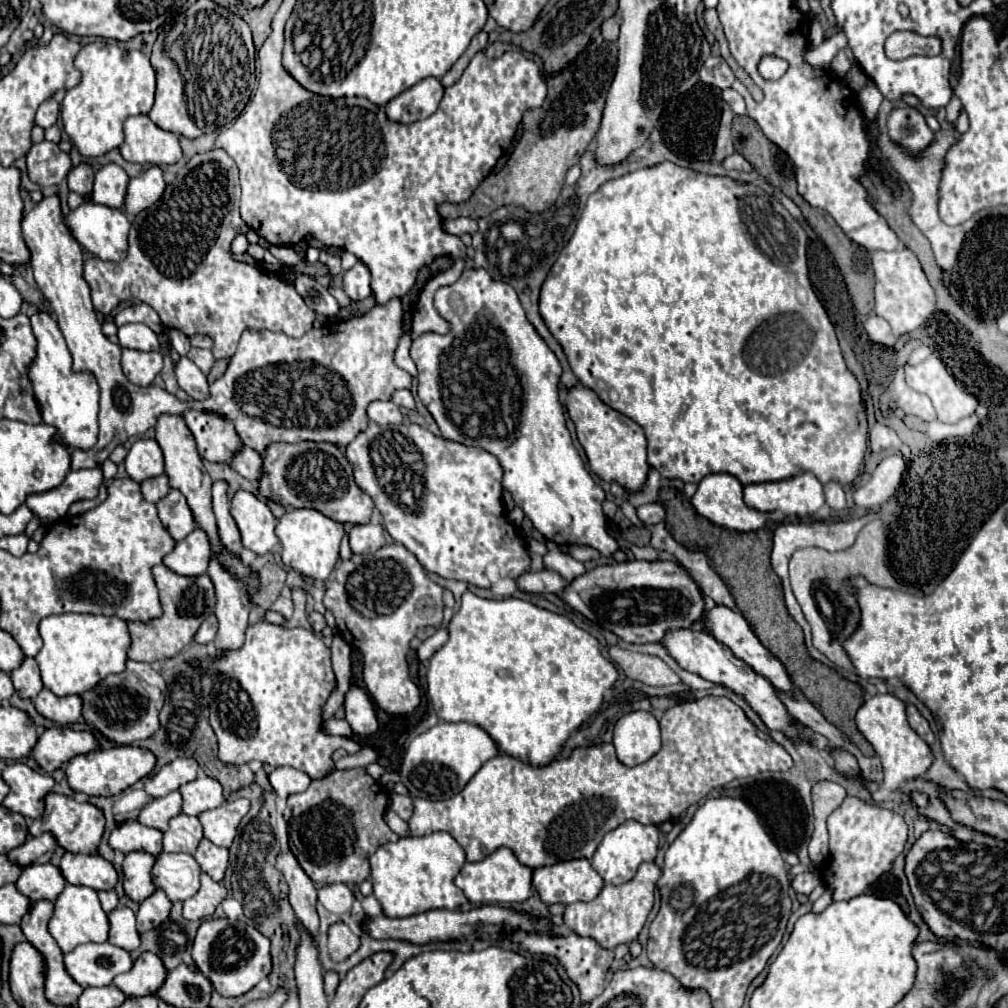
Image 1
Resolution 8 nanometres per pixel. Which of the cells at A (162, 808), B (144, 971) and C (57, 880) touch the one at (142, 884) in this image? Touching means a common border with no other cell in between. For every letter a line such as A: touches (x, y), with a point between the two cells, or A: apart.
A: apart
B: apart
C: apart

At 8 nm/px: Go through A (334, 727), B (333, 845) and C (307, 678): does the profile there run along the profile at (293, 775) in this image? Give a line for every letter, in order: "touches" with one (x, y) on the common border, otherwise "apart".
A: apart
B: touches (300, 791)
C: touches (295, 769)

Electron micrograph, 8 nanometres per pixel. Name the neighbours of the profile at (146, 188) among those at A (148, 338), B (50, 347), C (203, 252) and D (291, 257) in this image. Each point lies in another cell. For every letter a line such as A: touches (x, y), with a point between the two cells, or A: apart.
A: apart
B: apart
C: touches (153, 204)
D: apart

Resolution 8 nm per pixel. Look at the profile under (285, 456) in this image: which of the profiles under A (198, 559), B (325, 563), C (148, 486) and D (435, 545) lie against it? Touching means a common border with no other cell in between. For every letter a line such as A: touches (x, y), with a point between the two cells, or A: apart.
A: apart
B: touches (317, 511)
C: apart
D: touches (357, 483)

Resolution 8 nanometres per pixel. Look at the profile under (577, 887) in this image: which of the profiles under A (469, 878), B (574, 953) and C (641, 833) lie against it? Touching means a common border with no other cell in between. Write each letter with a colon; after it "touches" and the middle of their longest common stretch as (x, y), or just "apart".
A: touches (531, 881)
B: apart
C: touches (597, 872)

